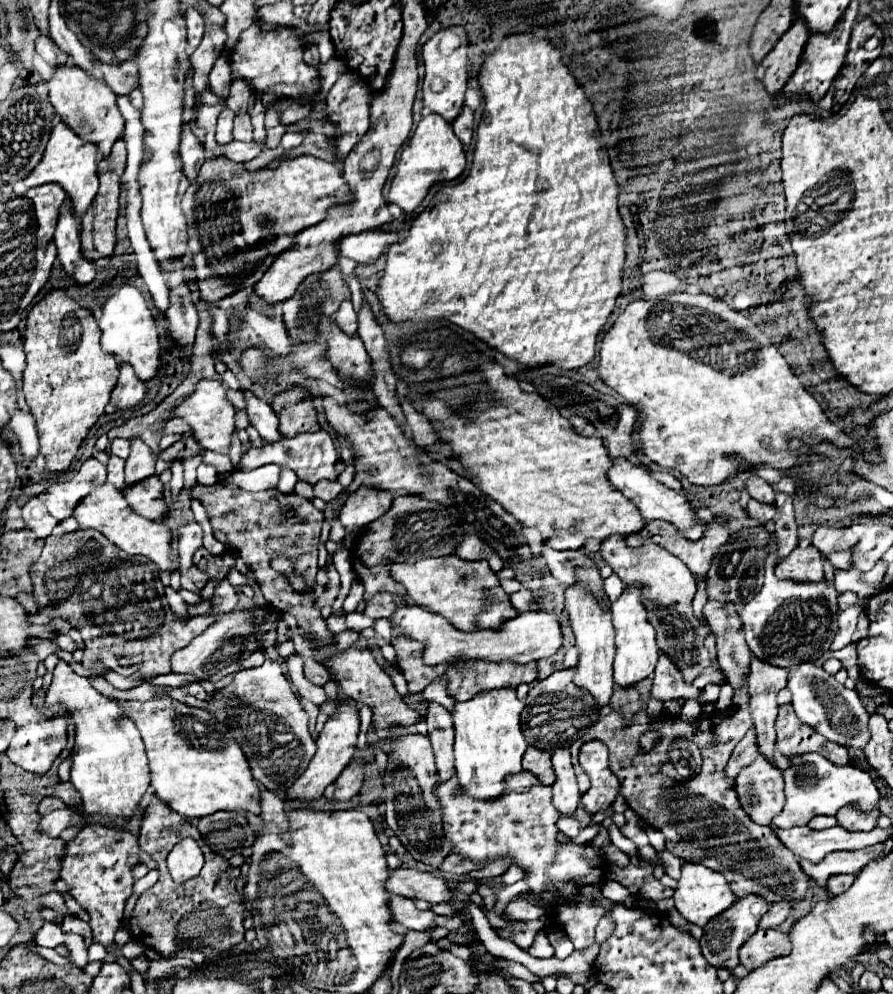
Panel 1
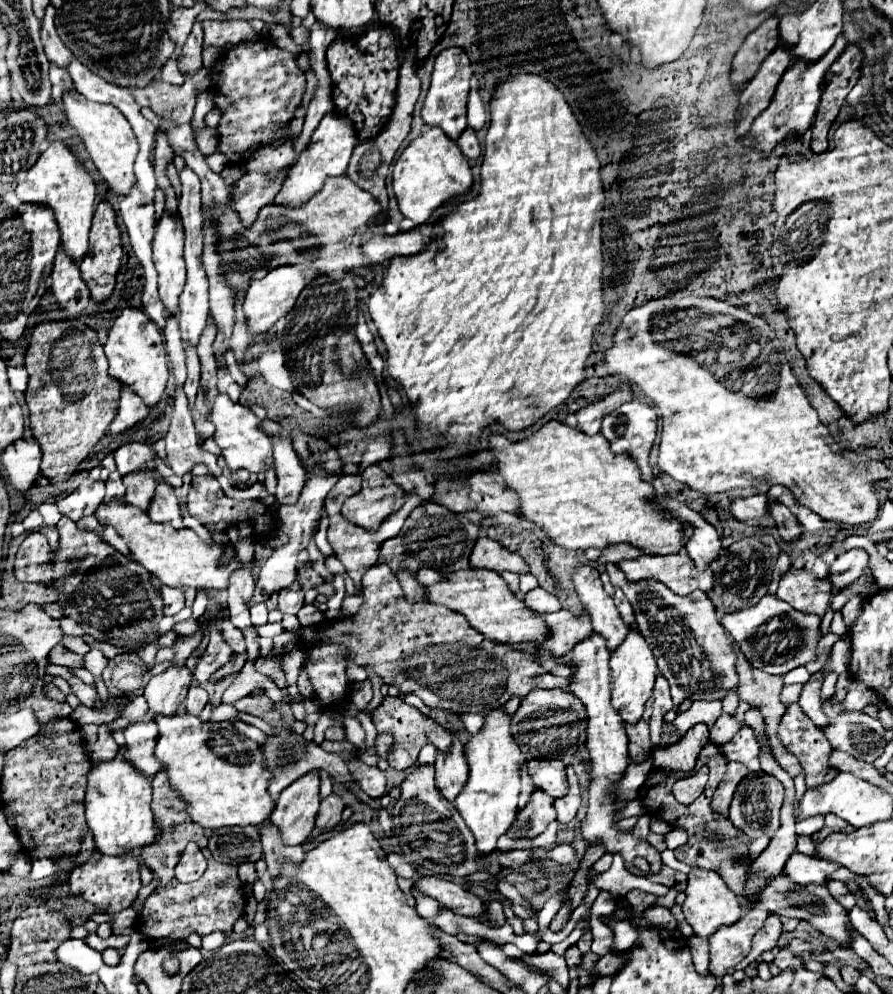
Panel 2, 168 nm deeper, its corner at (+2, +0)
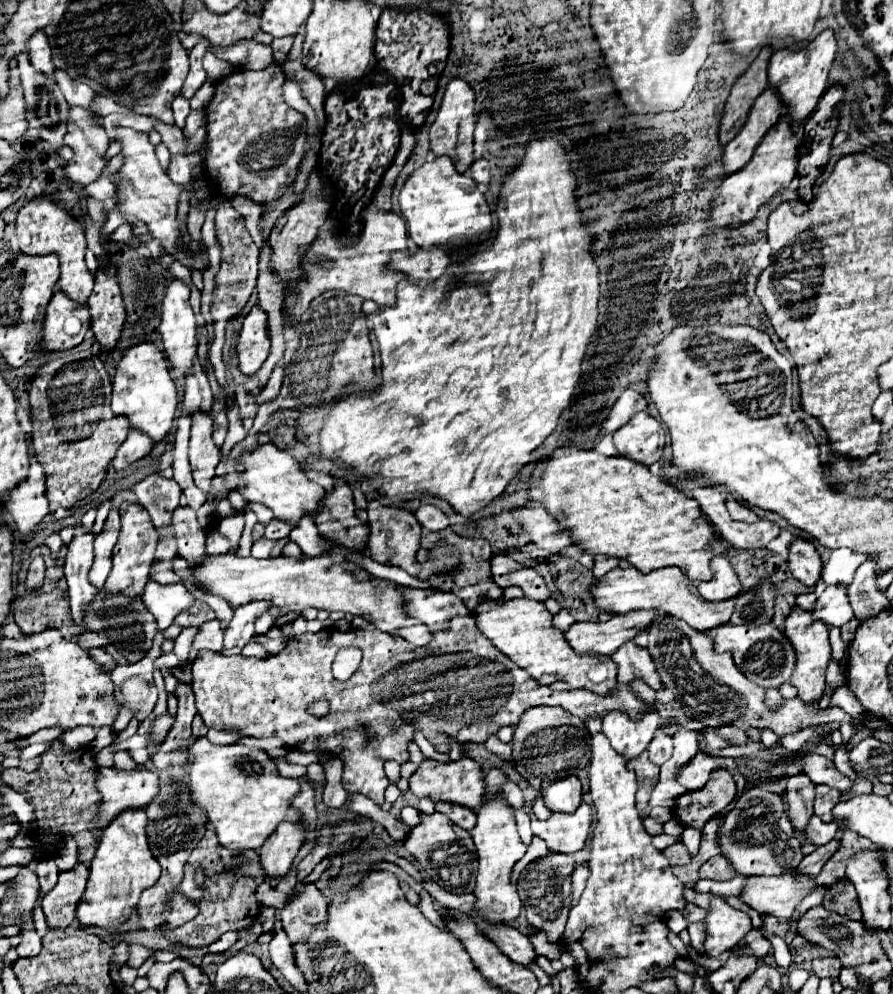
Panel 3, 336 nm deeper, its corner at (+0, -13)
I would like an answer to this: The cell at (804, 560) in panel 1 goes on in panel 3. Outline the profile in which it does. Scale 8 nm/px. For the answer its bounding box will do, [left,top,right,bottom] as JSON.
[785,607,831,701]

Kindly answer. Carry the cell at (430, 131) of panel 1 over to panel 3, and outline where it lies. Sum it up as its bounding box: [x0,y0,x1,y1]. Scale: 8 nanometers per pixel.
[399,155,491,249]

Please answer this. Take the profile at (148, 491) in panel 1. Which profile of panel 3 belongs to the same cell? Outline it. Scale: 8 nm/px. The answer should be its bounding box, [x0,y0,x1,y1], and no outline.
[171,507,207,563]

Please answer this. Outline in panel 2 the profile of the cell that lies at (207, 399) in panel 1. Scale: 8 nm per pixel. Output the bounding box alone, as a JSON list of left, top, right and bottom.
[209,394,273,474]

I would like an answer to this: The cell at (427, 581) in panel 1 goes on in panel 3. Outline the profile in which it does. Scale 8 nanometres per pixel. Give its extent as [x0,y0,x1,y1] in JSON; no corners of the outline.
[471,597,615,695]

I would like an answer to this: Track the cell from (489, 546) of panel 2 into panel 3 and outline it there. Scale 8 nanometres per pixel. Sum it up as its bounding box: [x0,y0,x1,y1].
[491,567,549,601]

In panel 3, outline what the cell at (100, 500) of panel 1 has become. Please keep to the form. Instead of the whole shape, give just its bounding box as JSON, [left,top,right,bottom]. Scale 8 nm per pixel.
[171,553,431,647]

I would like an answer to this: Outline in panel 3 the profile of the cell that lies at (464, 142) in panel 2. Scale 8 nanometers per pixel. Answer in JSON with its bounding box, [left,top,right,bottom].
[469,159,491,183]

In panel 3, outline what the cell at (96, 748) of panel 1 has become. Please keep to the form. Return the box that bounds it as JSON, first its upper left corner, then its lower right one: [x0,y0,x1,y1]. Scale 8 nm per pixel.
[77,809,161,927]

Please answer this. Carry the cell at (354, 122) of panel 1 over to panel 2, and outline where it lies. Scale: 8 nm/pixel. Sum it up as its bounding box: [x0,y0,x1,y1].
[273,112,357,208]

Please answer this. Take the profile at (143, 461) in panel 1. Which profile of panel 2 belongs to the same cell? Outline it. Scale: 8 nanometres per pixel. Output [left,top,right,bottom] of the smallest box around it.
[123,470,157,512]

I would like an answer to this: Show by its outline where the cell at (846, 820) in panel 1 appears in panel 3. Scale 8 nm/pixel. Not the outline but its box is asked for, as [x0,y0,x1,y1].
[797,839,839,877]

